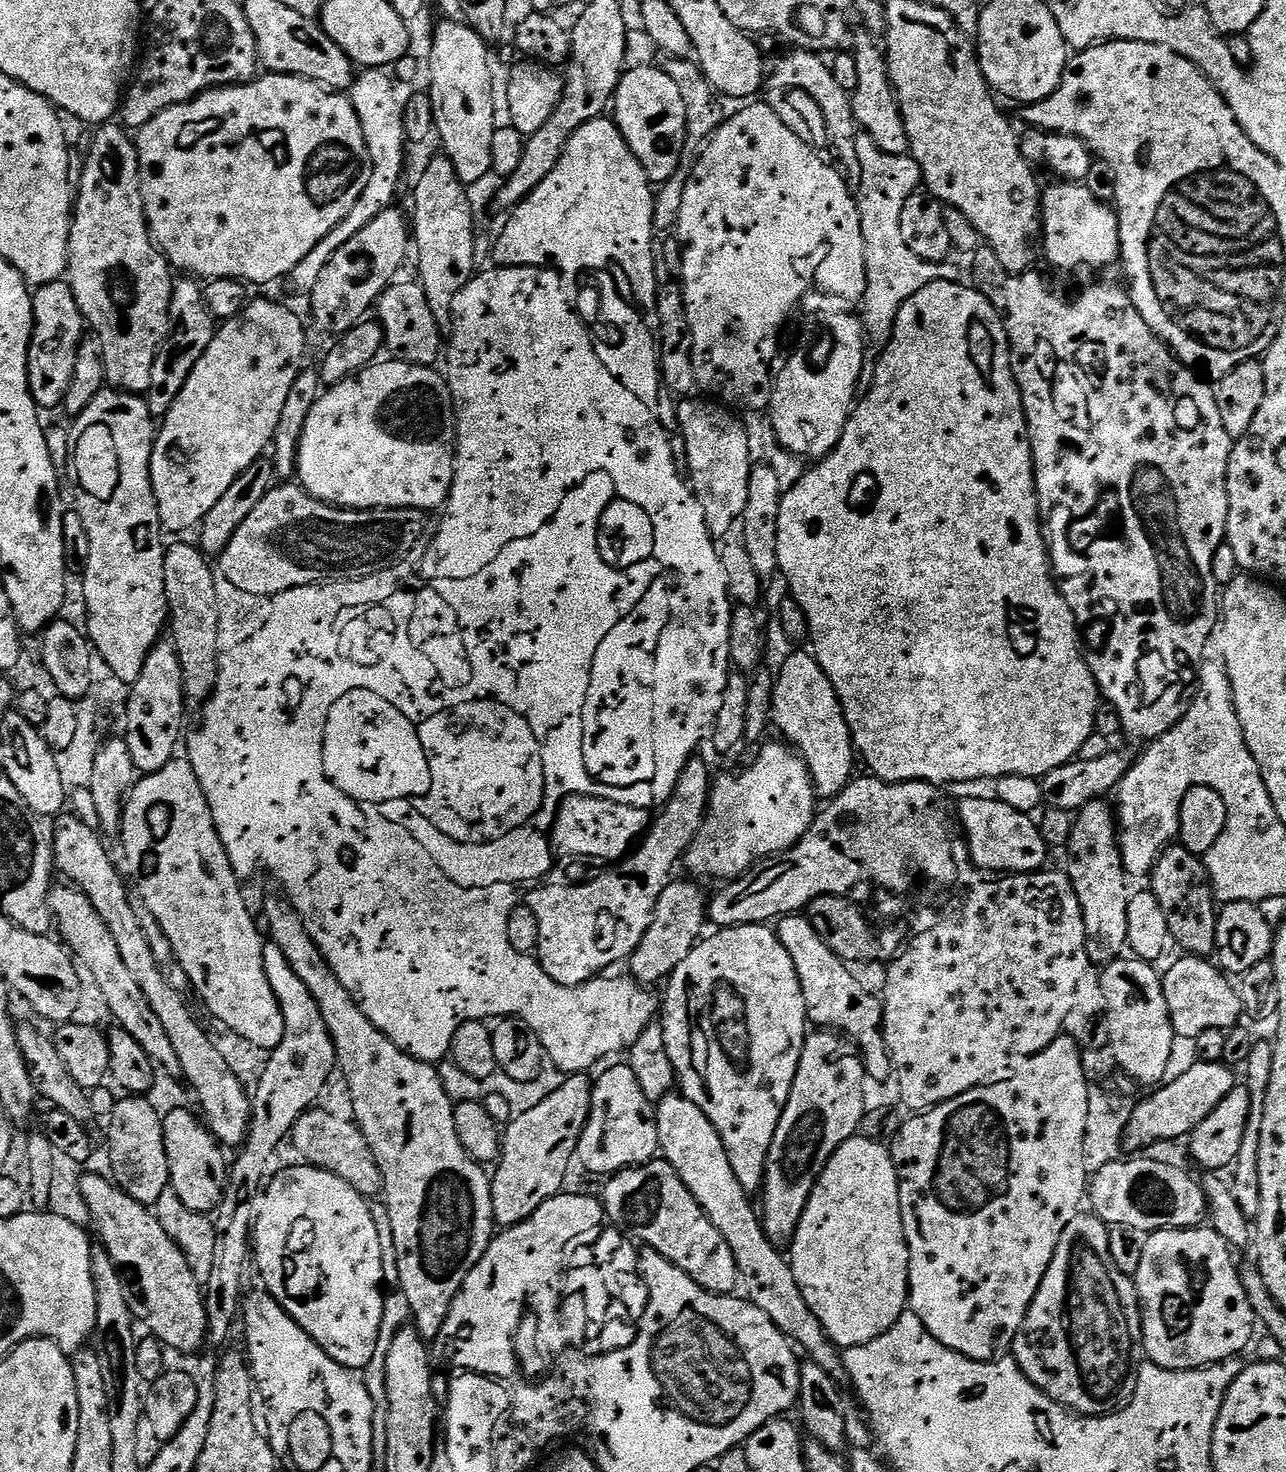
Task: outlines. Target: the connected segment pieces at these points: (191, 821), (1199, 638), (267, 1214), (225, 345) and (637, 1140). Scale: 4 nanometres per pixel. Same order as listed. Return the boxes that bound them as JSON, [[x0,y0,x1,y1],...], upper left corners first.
[[120,758,284,1049],[972,248,1234,742],[254,1167,386,1370],[150,299,308,532],[578,1062,660,1177]]

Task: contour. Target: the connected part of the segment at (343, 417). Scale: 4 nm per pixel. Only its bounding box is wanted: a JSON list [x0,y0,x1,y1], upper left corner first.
[296,359,456,509]

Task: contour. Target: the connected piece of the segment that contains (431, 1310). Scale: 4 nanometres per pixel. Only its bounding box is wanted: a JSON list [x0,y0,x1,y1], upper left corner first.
[266,914,494,1341]

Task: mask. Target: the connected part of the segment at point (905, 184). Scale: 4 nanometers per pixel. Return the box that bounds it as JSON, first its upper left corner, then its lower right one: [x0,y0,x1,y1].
[856,134,961,366]

